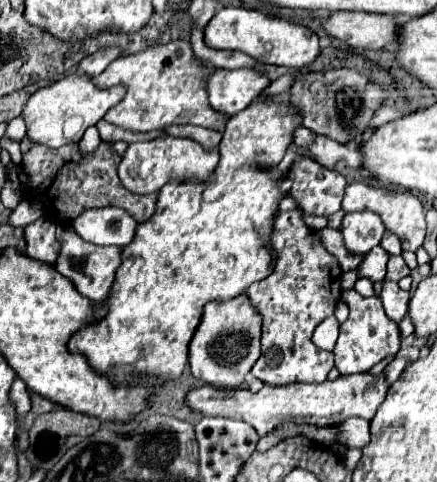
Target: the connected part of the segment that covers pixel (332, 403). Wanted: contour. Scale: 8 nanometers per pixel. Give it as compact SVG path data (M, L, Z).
M384 372L380 374L352 374L352 376L338 376L336 380L324 380L320 384L284 384L284 386L264 386L258 392L250 390L218 390L212 386L202 386L190 390L186 404L204 414L204 416L222 416L222 418L232 418L232 420L242 420L252 424L260 436L270 430L274 418L278 416L290 416L290 418L328 418L328 420L338 420L338 418L364 418L372 420L378 406L384 402L388 392L388 382Z

